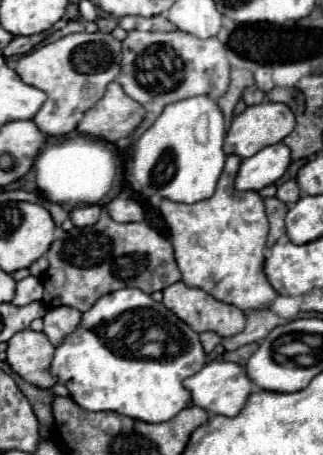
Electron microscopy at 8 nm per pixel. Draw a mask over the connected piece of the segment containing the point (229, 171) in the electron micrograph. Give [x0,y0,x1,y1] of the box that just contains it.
[161,155,279,311]

